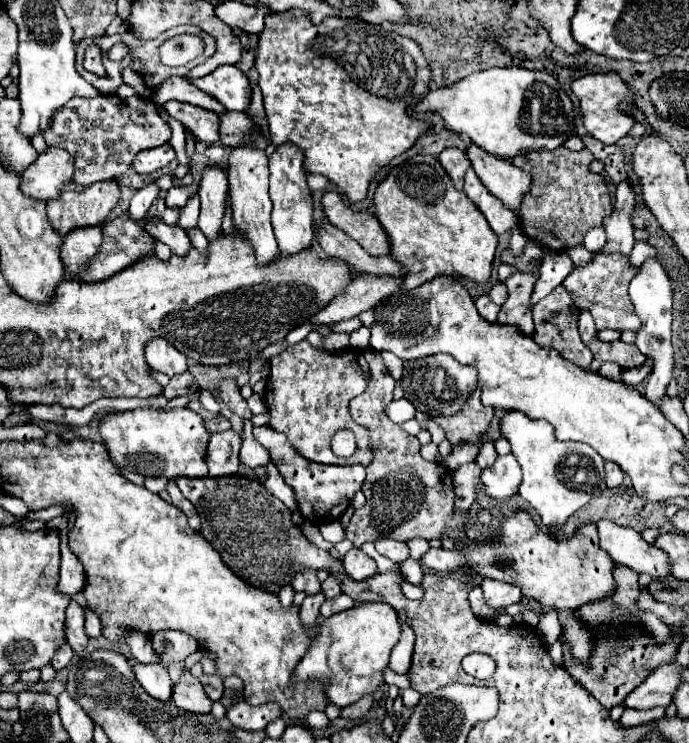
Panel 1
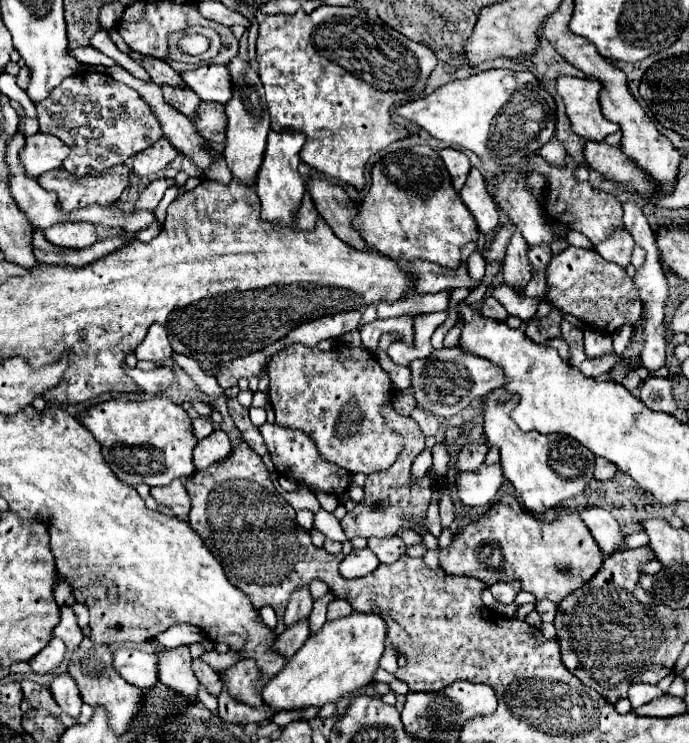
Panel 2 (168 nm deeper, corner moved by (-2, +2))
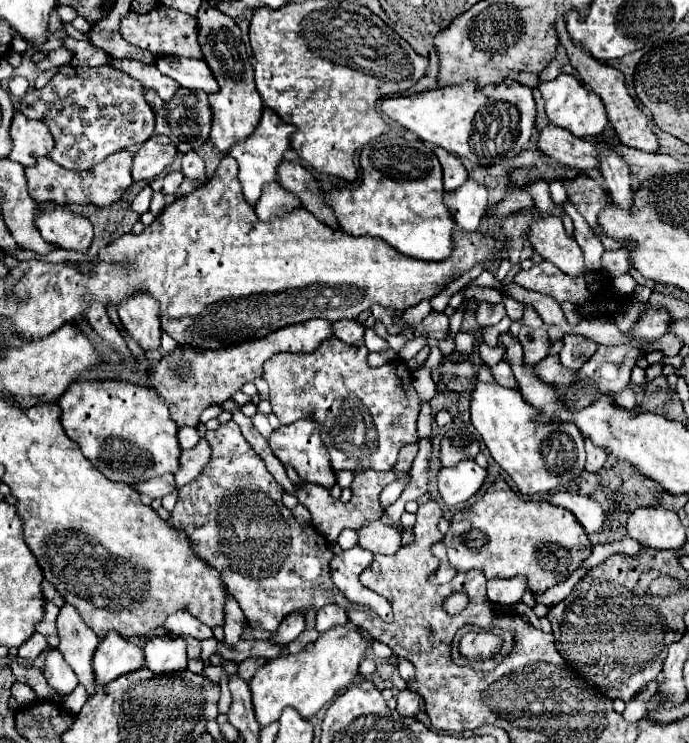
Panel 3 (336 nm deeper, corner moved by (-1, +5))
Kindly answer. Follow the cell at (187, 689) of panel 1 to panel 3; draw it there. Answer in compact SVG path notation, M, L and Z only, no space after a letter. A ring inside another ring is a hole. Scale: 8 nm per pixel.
M153 637L145 647L145 665L153 673L187 669L187 645L179 637Z

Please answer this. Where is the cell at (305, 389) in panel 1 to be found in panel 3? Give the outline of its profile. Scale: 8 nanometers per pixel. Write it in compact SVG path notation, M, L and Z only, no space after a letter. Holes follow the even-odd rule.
M337 337L325 339L311 353L279 353L265 361L263 379L269 383L269 401L273 413L281 423L295 423L299 419L311 419L319 425L321 439L331 453L331 465L335 471L391 471L397 453L407 443L417 443L417 415L419 415L419 395L415 393L411 381L413 375L403 361L391 361L381 367L371 367L367 363L367 347L345 345Z

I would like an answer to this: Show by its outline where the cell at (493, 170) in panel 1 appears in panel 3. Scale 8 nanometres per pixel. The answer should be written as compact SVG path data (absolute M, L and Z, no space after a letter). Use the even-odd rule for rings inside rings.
M545 217L541 221L533 221L527 239L543 259L555 263L567 275L575 277L577 273L585 273L583 253L577 241L567 237L563 221L559 217Z

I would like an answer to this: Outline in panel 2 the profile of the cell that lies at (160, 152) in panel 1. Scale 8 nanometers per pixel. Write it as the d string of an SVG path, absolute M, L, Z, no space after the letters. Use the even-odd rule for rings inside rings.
M160 138L160 140L156 140L156 144L148 146L146 150L142 150L142 152L138 152L138 154L134 156L132 170L134 170L136 176L158 174L158 172L162 172L176 156L178 156L178 150L176 150L166 138Z

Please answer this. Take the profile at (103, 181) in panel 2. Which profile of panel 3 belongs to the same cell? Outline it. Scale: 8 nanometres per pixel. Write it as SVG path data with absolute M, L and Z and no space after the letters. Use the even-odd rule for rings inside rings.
M117 151L111 157L107 157L103 163L95 165L89 171L67 171L49 157L41 157L35 167L27 167L25 175L29 181L29 193L31 197L39 201L57 201L59 205L65 205L69 201L73 203L93 203L99 207L109 207L113 201L121 199L121 195L131 187L131 155L127 151Z

